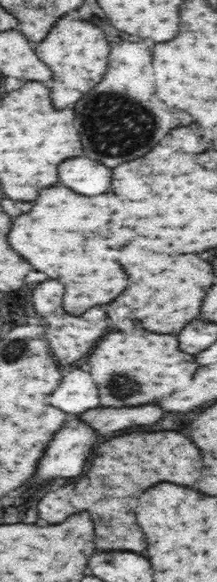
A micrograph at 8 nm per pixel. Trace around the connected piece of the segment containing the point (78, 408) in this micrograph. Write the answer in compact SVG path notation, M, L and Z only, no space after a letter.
M71 370L63 376L59 388L51 394L51 406L69 414L81 414L89 408L97 408L97 384L87 372Z

